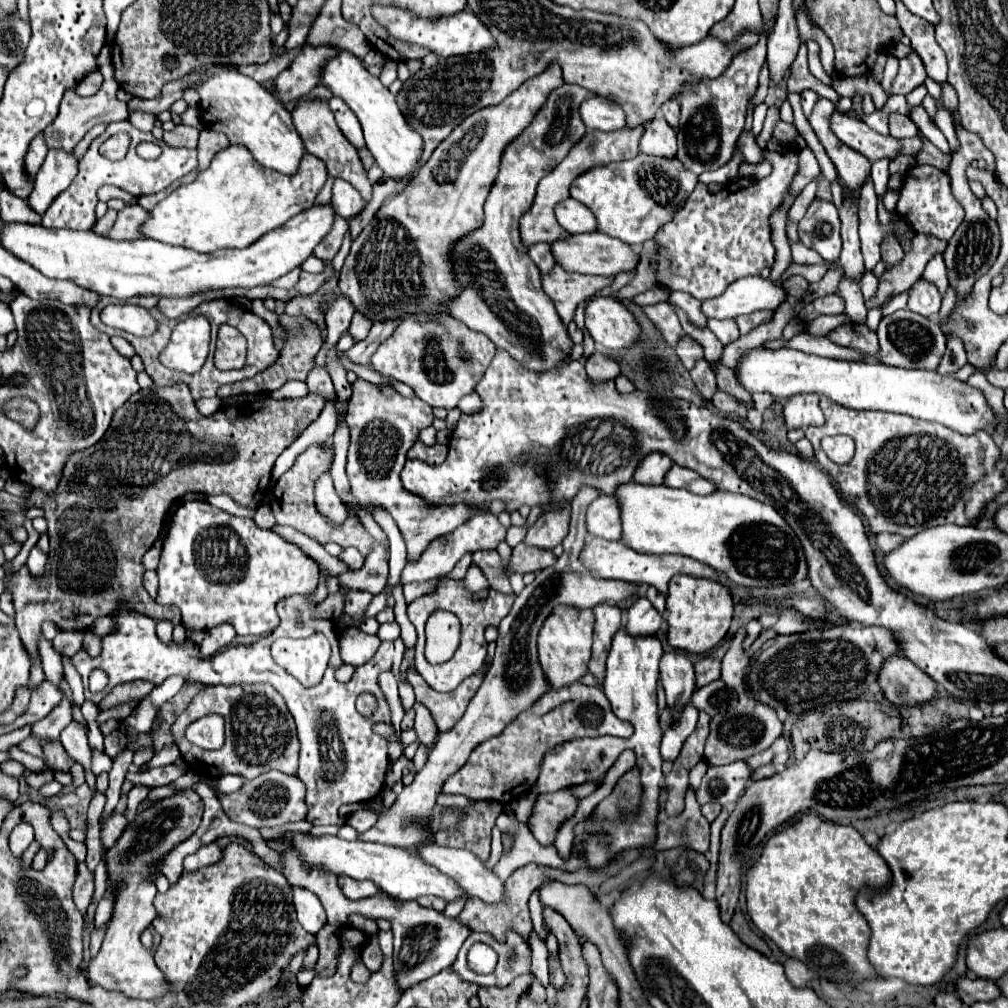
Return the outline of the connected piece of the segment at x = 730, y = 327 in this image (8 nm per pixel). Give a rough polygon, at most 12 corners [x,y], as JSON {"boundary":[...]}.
{"boundary":[[707,320],[707,328],[729,344],[739,338],[735,320]]}

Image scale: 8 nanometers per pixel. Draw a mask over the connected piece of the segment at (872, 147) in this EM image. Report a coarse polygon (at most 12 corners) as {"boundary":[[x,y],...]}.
{"boundary":[[835,112],[831,128],[871,162],[901,154],[897,138]]}

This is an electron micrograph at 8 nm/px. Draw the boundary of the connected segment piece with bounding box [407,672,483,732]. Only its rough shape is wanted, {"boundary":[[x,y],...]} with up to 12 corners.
{"boundary":[[407,672],[417,700],[431,710],[441,732],[465,714],[483,674],[469,676],[455,692],[431,690],[419,672]]}

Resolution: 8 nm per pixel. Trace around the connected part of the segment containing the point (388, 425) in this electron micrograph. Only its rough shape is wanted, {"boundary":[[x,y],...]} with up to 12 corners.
{"boundary":[[357,378],[347,408],[351,492],[391,508],[419,558],[473,516],[427,506],[399,472],[433,408]]}

